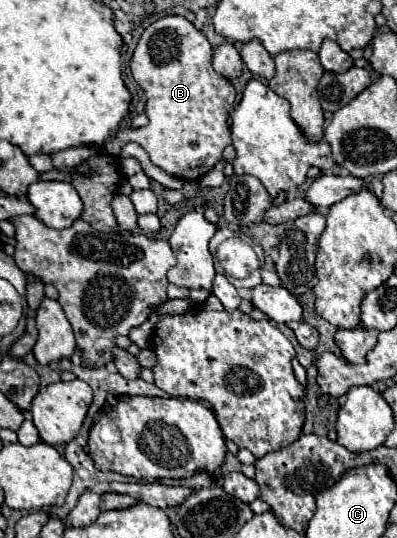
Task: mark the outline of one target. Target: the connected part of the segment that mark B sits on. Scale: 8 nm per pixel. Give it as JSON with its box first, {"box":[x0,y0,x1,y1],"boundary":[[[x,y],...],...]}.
{"box":[103,17,235,183],"boundary":[[[163,17],[157,19],[153,25],[149,25],[135,51],[131,57],[131,73],[133,79],[139,83],[139,87],[147,95],[145,103],[145,113],[149,117],[149,123],[139,129],[119,129],[117,137],[113,137],[103,151],[107,155],[119,157],[121,147],[125,141],[139,143],[151,157],[151,163],[161,167],[165,173],[183,179],[183,181],[193,181],[197,183],[207,171],[215,167],[215,163],[221,159],[223,149],[231,143],[231,131],[229,131],[229,113],[235,107],[235,89],[233,85],[223,77],[217,75],[215,69],[211,67],[211,55],[213,49],[207,41],[207,37],[193,27],[185,17]]]}

